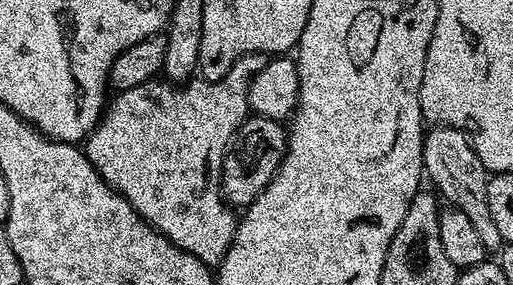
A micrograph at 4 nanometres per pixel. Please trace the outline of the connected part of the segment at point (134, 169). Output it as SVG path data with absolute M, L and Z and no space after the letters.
M245 54L244 57L240 58L231 66L230 72L217 80L217 82L189 80L175 86L167 80L153 80L138 84L129 90L119 91L119 93L115 95L116 99L114 99L115 97L111 99L110 105L105 109L104 116L100 119L95 130L93 130L86 139L86 153L88 158L94 164L97 172L104 178L104 181L107 182L108 185L113 186L163 238L167 238L169 242L173 242L178 249L190 252L210 268L219 267L221 260L224 258L224 254L228 250L228 245L232 243L232 238L236 235L238 218L237 215L232 215L235 214L233 207L225 202L224 195L220 192L220 171L240 127L244 125L250 114L248 108L248 85L250 84L250 80L256 75L257 70L263 68L265 61L266 58L263 54Z

